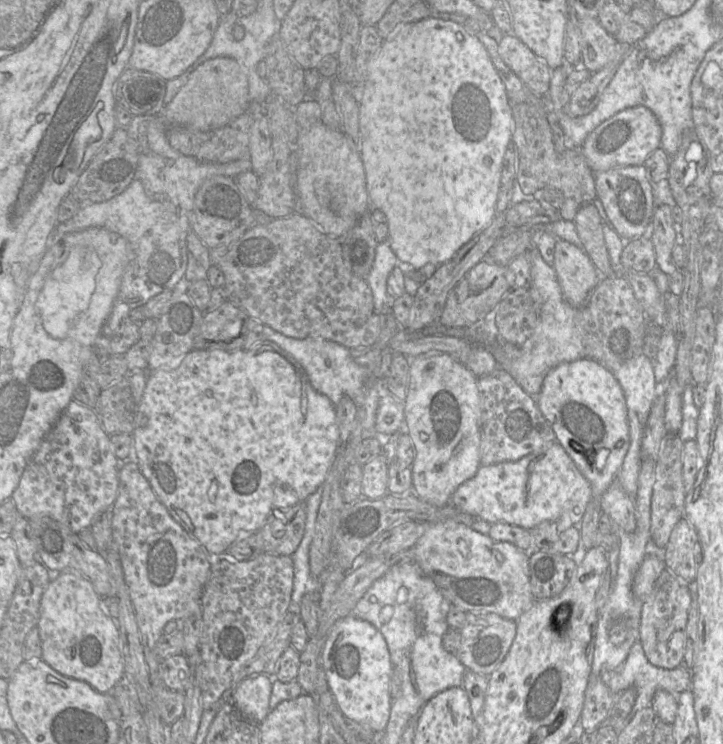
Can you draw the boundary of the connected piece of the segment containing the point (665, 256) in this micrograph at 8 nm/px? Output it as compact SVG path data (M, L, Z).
M661 204L653 213L653 233L651 241L654 246L656 265L667 275L680 270L672 259L672 249L676 244L676 232L671 215L672 207Z

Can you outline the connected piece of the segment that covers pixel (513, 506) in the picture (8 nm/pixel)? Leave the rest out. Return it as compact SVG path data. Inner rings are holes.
M559 442L528 454L516 461L481 465L476 474L462 483L451 496L451 502L462 512L492 523L507 523L531 530L549 521L568 529L579 526L592 499L588 480Z

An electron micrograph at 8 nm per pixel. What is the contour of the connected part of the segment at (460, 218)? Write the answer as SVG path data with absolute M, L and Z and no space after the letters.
M429 16L415 22L404 23L385 38L378 53L369 62L365 80L359 87L359 127L360 157L365 169L370 205L386 215L389 226L386 240L389 240L392 250L400 261L412 265L415 269L440 266L452 259L477 233L490 225L496 216L503 157L512 142L515 123L506 88L486 48L462 25L452 20Z

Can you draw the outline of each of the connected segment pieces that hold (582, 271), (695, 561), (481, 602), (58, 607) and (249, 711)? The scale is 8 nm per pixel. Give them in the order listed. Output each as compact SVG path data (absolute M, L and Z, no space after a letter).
M563 239L556 243L553 268L564 299L574 308L585 305L602 277L581 247Z
M682 518L672 530L663 550L666 568L686 584L695 581L703 553L696 530L686 518Z
M454 520L423 523L424 532L415 546L415 563L422 572L436 584L442 596L452 607L470 613L496 614L502 618L517 621L536 602L530 584L529 553L509 542L497 542L488 535L478 533Z
M61 571L43 593L37 625L41 659L61 675L88 683L99 693L110 693L124 676L119 628L109 616L91 582L77 571Z
M252 674L242 679L231 691L231 702L239 713L255 723L263 721L270 712L271 678Z

